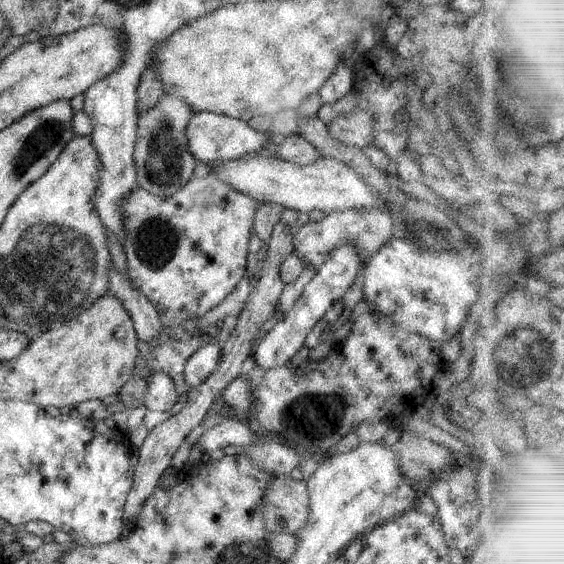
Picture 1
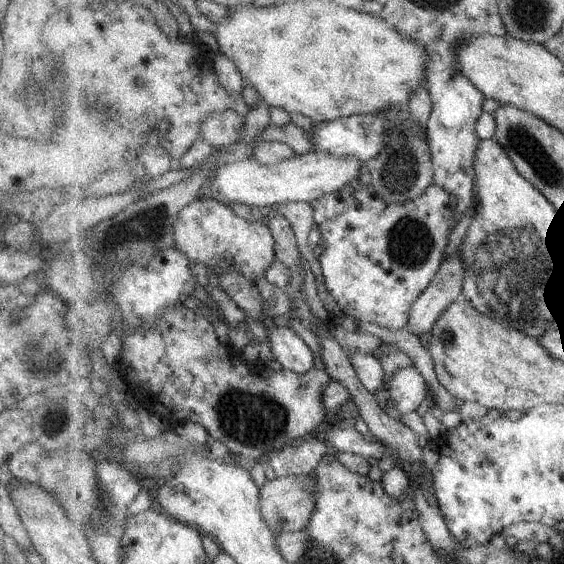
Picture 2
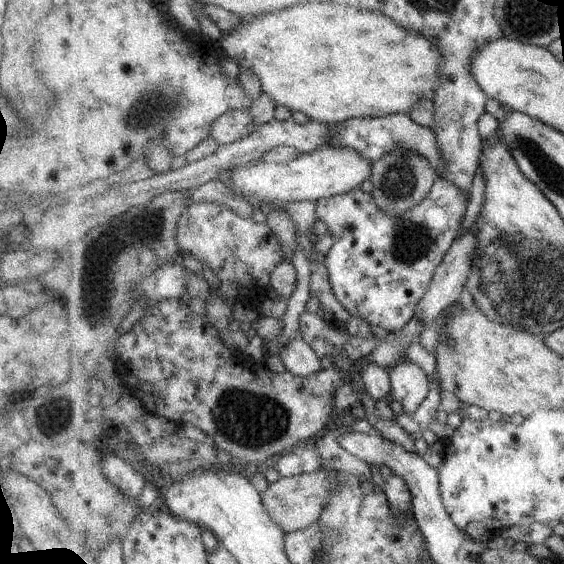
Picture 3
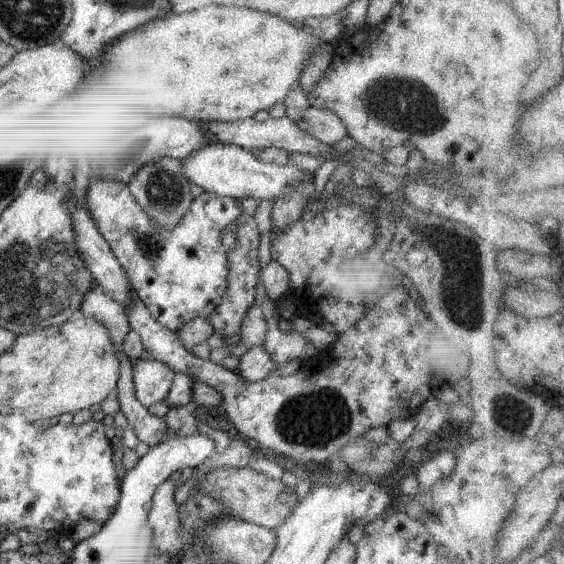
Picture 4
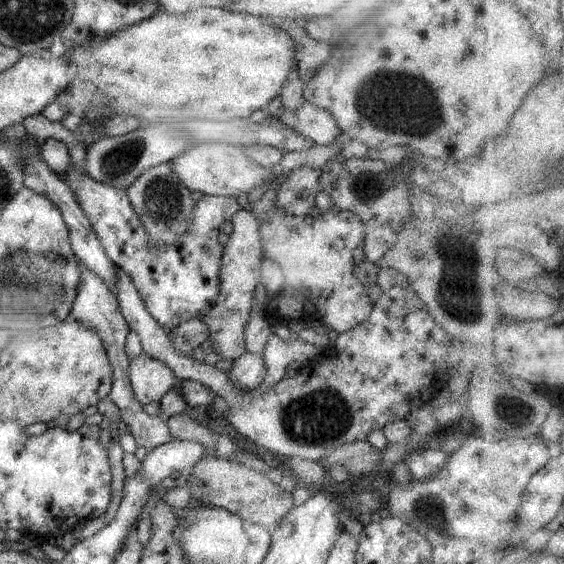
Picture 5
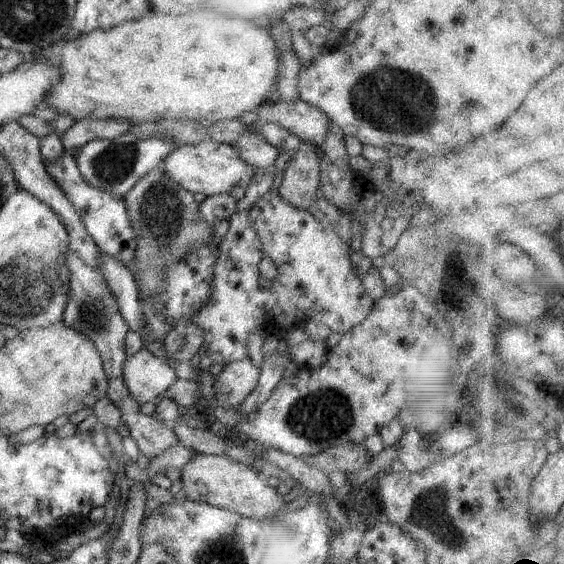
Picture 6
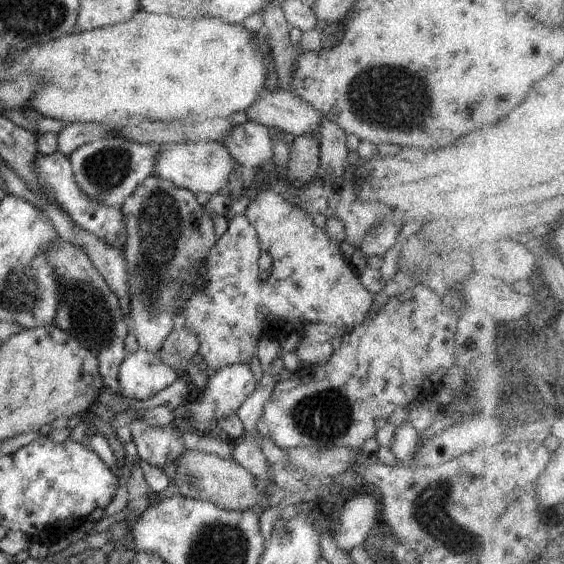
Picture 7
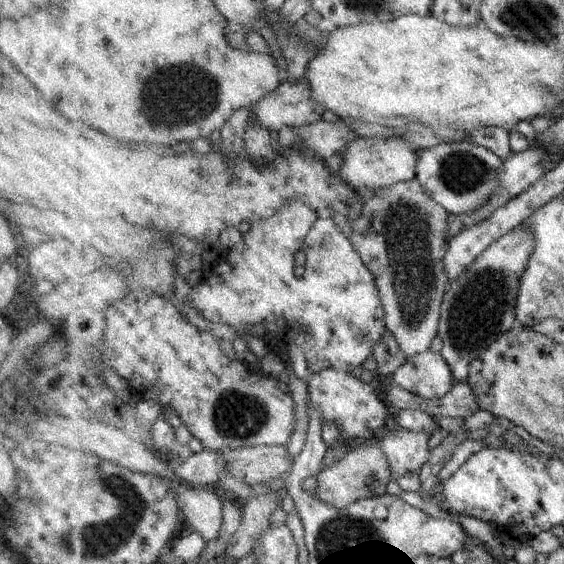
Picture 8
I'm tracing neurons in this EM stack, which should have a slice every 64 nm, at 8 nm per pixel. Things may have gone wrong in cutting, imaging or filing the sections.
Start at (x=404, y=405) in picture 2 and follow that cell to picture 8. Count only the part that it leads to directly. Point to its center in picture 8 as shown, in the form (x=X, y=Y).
(x=424, y=374)

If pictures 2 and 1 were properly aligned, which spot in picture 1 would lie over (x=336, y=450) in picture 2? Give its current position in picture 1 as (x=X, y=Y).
(x=227, y=450)

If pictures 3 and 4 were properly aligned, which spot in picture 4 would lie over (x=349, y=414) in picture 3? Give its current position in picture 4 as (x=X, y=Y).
(x=214, y=414)

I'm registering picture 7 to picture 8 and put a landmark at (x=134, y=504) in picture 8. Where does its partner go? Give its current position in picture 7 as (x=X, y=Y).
(x=429, y=504)

